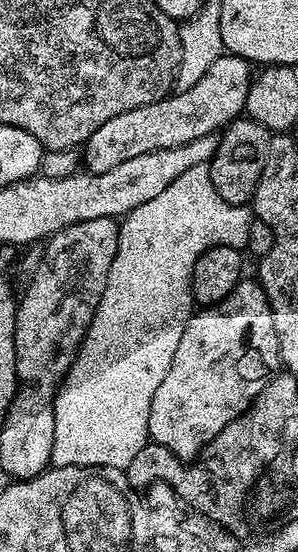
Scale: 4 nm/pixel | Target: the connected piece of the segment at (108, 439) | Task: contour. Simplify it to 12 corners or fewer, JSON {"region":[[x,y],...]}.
{"region":[[189,167],[122,218],[55,395],[52,466],[126,467],[250,208]]}

